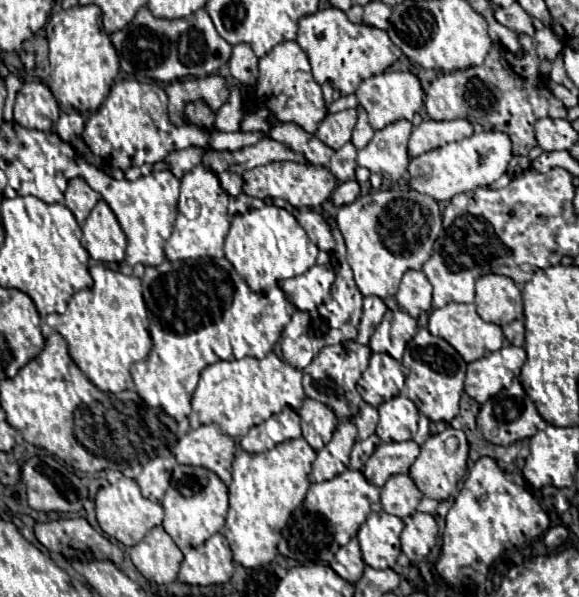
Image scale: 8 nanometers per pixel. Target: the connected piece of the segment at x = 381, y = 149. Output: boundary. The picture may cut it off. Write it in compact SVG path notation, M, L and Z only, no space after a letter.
M393 121L391 125L375 131L367 147L359 149L357 165L367 167L385 179L399 181L407 173L407 139L411 135L411 121Z

